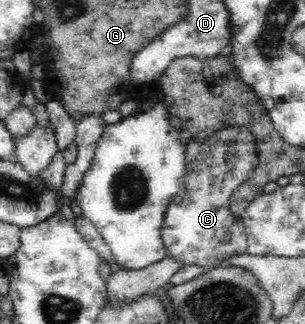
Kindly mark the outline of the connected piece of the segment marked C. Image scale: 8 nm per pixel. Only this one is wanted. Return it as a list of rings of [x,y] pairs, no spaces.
[[[230,126],[210,134],[206,141],[189,141],[186,145],[185,187],[173,197],[165,211],[162,225],[162,242],[165,243],[166,257],[180,260],[184,265],[202,265],[212,268],[232,256],[244,254],[247,240],[240,217],[235,217],[230,209],[230,196],[251,175],[257,163],[254,134],[244,126]]]

